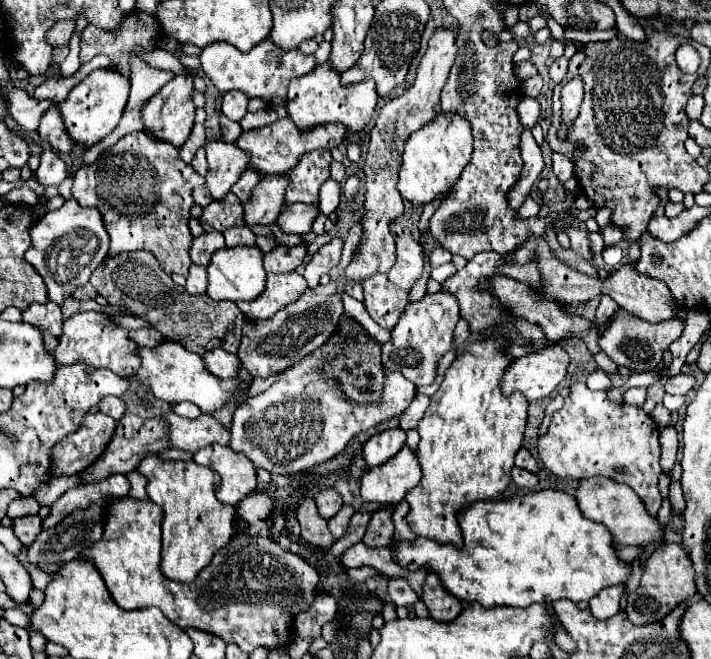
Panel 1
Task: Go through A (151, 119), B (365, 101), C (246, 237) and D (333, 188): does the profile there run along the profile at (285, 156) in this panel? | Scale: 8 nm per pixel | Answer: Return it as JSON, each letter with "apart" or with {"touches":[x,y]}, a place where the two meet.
{"A":"apart","B":{"touches":[317,126]},"C":"apart","D":"apart"}

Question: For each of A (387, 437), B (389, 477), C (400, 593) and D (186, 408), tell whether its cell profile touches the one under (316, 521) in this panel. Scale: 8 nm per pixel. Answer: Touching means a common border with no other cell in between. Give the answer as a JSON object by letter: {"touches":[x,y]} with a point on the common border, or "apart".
{"A":"apart","B":"apart","C":"apart","D":"apart"}

